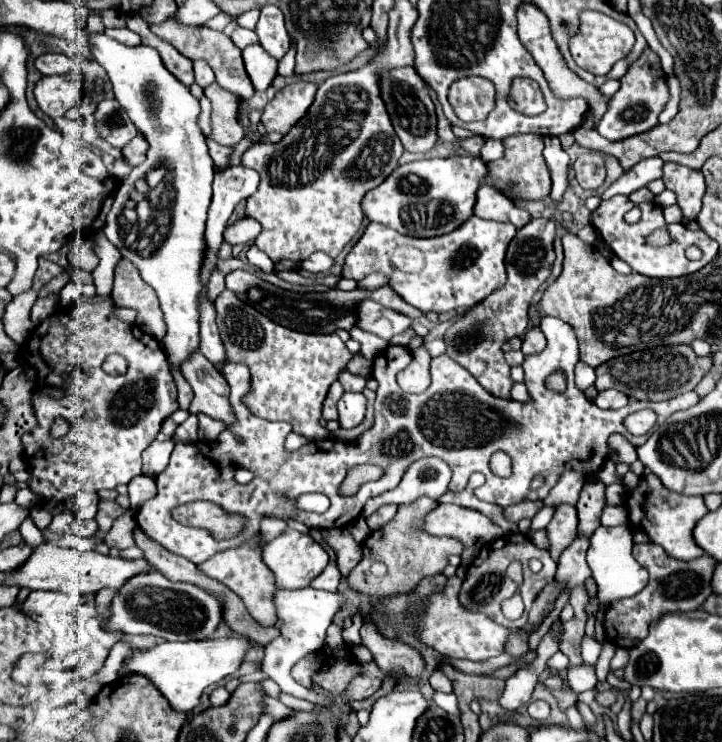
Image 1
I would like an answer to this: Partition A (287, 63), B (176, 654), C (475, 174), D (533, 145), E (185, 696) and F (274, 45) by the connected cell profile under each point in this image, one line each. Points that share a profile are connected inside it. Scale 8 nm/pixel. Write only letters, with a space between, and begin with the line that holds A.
A
B E
C
D
F

